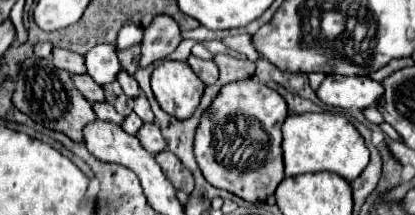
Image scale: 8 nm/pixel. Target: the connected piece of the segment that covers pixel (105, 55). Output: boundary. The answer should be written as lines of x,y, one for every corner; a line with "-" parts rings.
113,44
95,46
93,50
89,50
89,54
85,54
85,60
87,60
89,76
99,86
115,82
117,74
121,72
121,62
117,58
117,48

